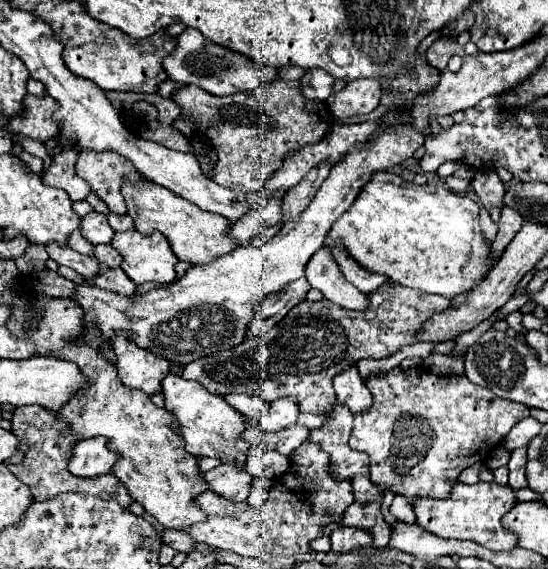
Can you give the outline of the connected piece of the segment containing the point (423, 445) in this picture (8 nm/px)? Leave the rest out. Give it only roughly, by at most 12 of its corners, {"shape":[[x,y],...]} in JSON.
{"shape":[[395,367],[349,447],[383,493],[447,499],[529,407]]}

